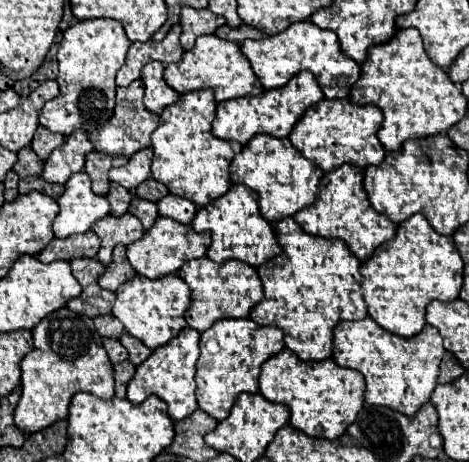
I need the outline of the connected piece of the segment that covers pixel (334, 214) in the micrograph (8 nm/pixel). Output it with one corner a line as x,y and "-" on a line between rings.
338,166
338,170
330,170
322,176
318,184
318,198
312,206
306,206
302,212
294,216
302,230
308,234
324,236
324,238
342,238
346,246
356,254
360,262
372,256
372,250
382,242
388,242
396,234
396,224
390,222
384,214
378,214
362,186
364,172
356,166

